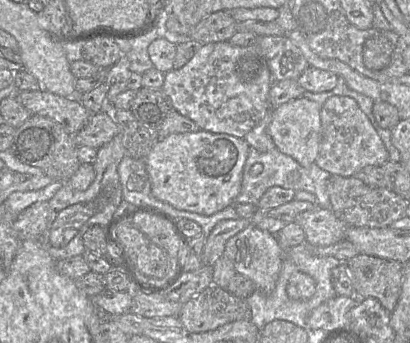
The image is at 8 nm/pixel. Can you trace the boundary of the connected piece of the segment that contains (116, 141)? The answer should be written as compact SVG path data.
M120 133L97 150L93 164L95 179L88 189L79 191L64 183L49 200L49 221L41 237L41 246L55 260L83 255L86 251L83 242L86 230L94 225L105 228L112 222L113 215L123 200L118 167L125 155L126 136Z

